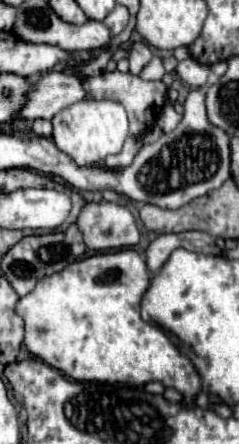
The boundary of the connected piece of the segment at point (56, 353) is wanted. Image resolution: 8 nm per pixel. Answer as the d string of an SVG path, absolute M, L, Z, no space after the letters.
M136 250L96 254L42 278L16 306L28 328L26 346L30 354L78 382L144 386L158 380L182 392L182 404L194 408L194 398L200 392L200 376L194 364L172 344L162 328L140 318L140 302L148 286L150 274Z

